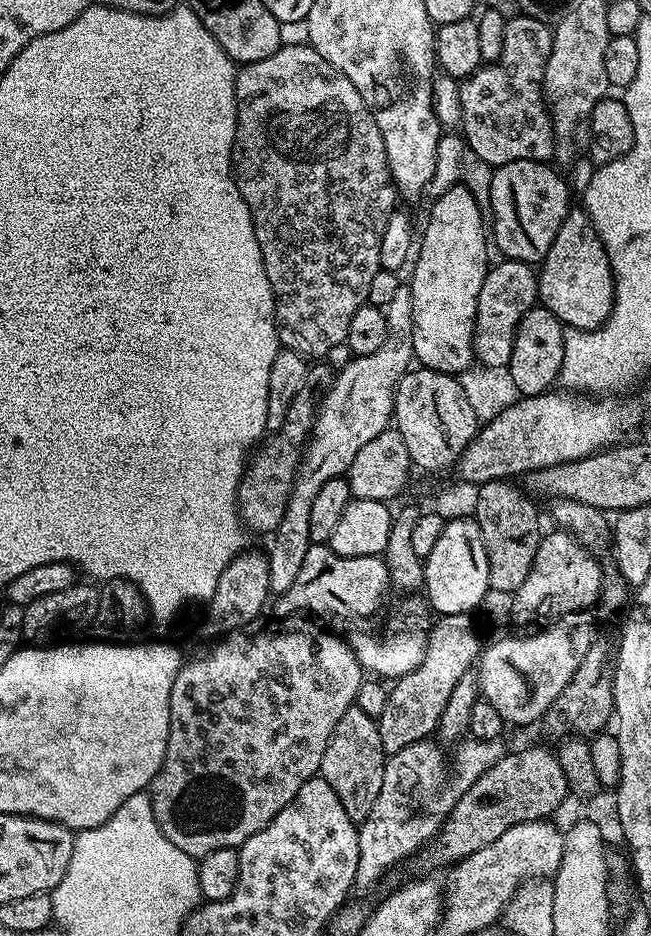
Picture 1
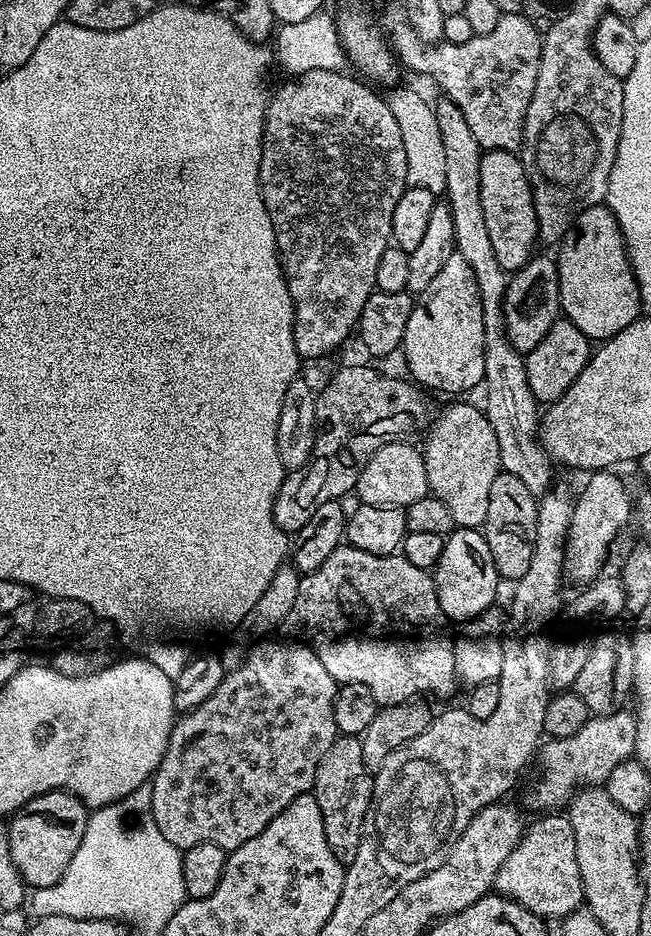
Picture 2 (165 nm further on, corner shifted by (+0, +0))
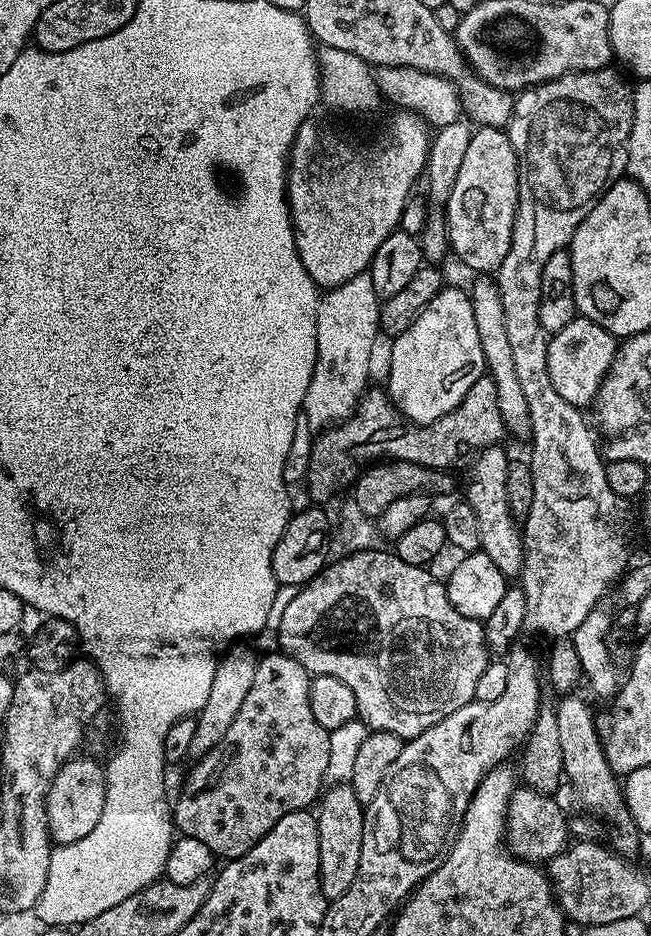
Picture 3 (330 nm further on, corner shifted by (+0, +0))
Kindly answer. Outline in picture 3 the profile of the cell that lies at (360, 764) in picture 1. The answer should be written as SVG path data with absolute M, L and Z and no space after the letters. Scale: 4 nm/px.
M344 782L337 783L335 786L337 788L329 787L323 793L318 804L320 812L318 811L316 816L320 835L318 840L320 885L329 902L335 902L342 894L346 894L346 890L350 890L350 886L356 883L360 875L364 862L364 829L366 827L366 812L360 799L356 797L356 791Z

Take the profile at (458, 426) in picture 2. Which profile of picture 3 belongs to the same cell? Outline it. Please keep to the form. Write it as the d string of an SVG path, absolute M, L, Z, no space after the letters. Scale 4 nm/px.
M501 445L489 446L481 451L480 457L474 468L474 474L472 476L472 482L469 484L466 490L466 496L464 496L465 503L471 506L475 512L475 517L478 518L478 530L479 530L479 542L481 551L487 554L498 570L502 570L506 578L513 578L512 576L519 577L523 573L524 567L524 554L525 547L523 543L523 537L520 535L518 526L512 523L512 511L507 503L507 469L510 463L510 458L506 456L502 450Z

